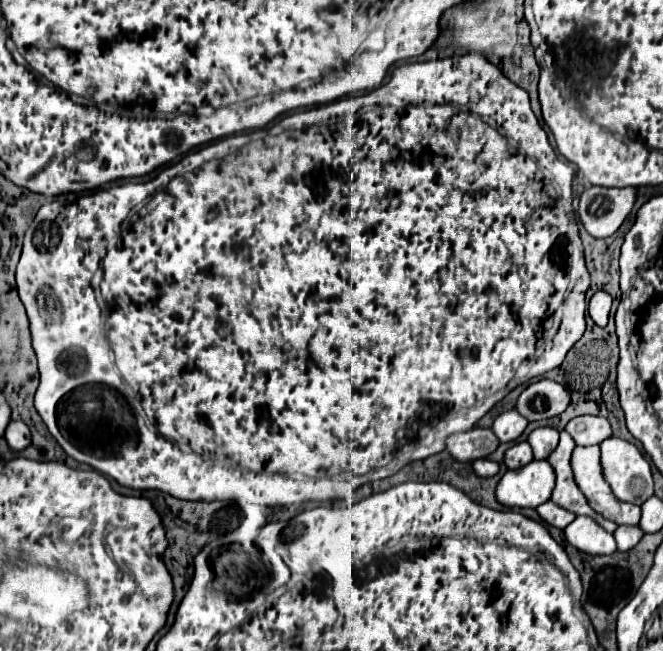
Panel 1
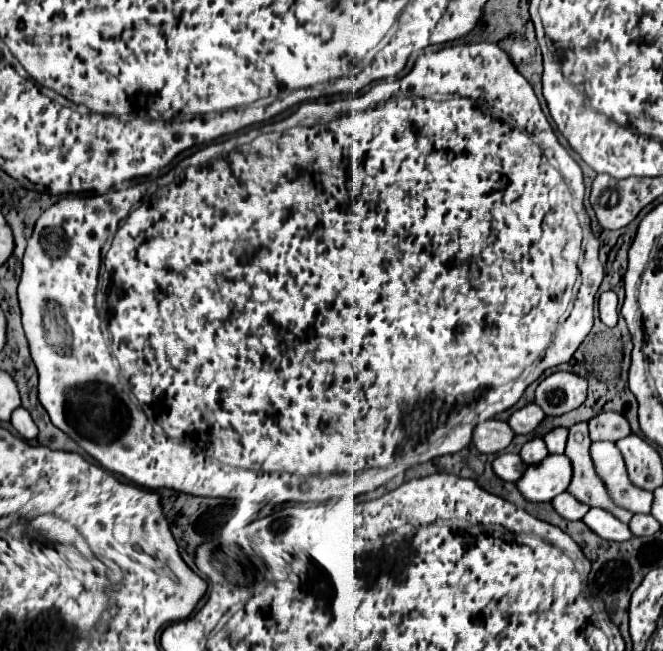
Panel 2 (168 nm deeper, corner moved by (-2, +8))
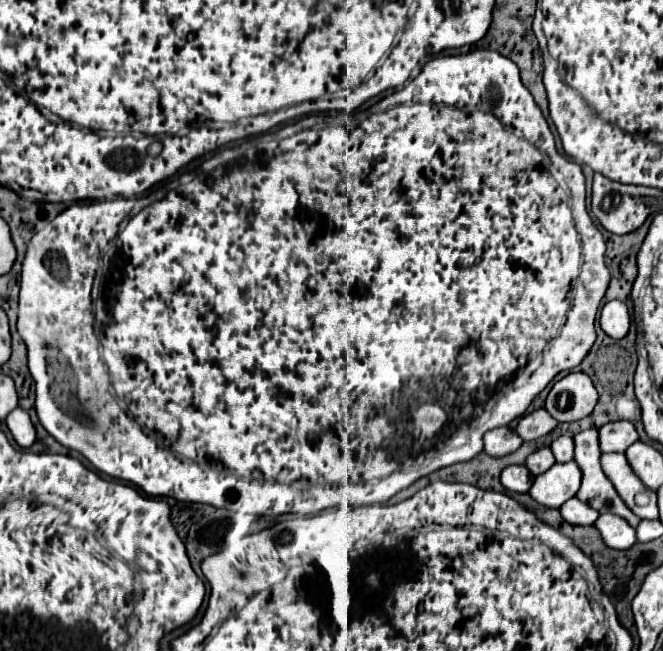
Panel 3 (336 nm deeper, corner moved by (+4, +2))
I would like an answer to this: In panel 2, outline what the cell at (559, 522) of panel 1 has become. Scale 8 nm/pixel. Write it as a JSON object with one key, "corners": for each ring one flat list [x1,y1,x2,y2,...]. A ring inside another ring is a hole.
{"corners":[[563,492,563,494,555,496,553,508,557,510,559,516,563,516,567,520,583,520,583,516,589,512,589,506,579,502,577,498,573,498,569,492]]}

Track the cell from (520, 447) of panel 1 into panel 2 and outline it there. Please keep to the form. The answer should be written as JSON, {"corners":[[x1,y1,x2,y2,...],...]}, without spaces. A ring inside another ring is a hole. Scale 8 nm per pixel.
{"corners":[[533,438,521,448,521,458,525,464,539,464,549,454,543,438]]}

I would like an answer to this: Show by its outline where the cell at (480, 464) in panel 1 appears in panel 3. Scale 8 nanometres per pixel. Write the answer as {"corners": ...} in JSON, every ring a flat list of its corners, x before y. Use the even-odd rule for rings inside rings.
{"corners":[[507,466,501,472,501,484,511,492,527,492,531,488,533,476,525,466]]}

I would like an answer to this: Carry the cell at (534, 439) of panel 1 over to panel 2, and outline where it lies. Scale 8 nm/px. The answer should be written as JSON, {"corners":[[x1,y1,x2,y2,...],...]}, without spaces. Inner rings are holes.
{"corners":[[555,428,551,434,547,434,547,436,543,438,551,454,563,454,563,452,565,452,567,434,569,434,569,430,565,430,565,428]]}

